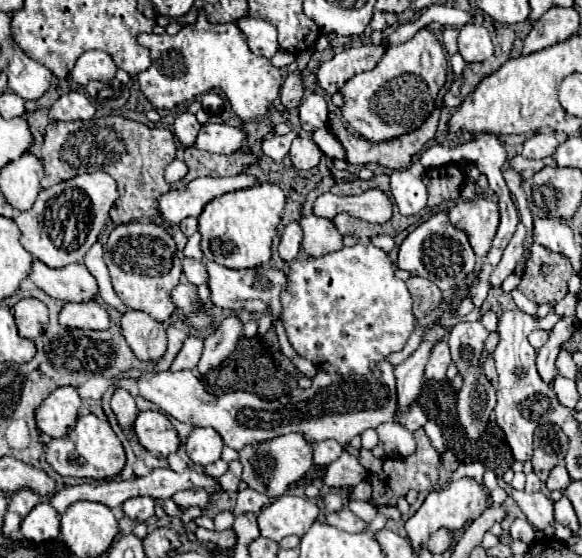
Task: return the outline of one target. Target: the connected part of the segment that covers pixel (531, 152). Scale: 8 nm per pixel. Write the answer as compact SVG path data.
M536 132L532 138L528 138L522 146L522 156L526 158L546 158L552 156L558 146L558 140L550 132Z

